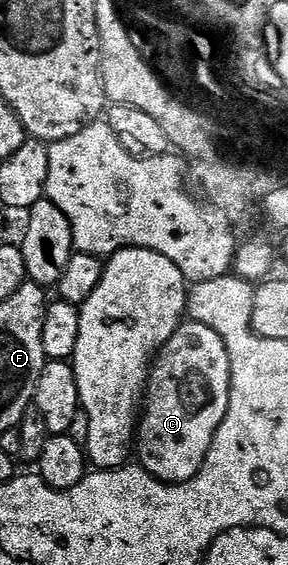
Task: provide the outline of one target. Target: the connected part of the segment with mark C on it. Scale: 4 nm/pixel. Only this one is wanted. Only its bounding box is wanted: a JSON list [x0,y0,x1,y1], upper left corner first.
[137,320,231,483]

